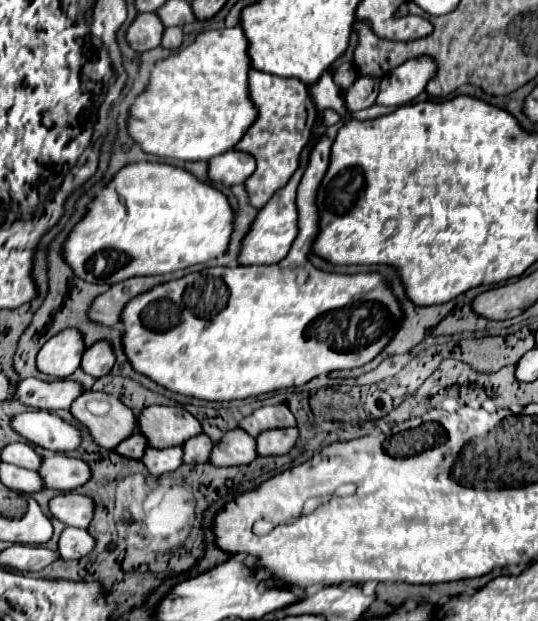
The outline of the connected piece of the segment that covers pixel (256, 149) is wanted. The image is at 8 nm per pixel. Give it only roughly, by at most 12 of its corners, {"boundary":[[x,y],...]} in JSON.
{"boundary":[[249,70],[257,120],[233,150],[261,208],[299,168],[313,102],[297,78]]}

